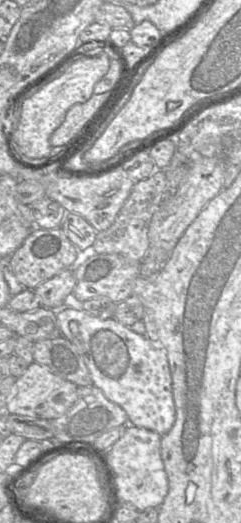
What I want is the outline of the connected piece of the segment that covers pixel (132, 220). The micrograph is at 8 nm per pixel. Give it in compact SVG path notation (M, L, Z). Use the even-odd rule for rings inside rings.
M155 170L148 178L135 181L129 197L113 224L97 232L92 248L97 254L120 254L131 262L140 262L150 248L148 229L150 221L165 199L167 178L164 170Z

